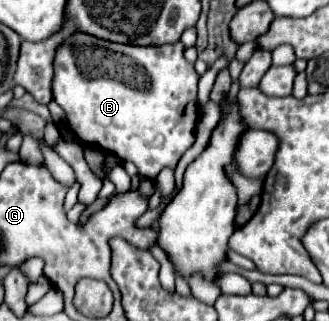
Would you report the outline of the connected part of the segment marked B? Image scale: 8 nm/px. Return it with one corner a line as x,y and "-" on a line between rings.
76,32
60,44
54,56
52,94
66,112
72,134
82,144
100,146
102,150
116,154
120,160
134,162
144,178
158,176
164,166
176,168
182,154
194,144
194,128
198,120
196,84
198,74
194,72
194,64
186,62
184,46
180,42
144,48

